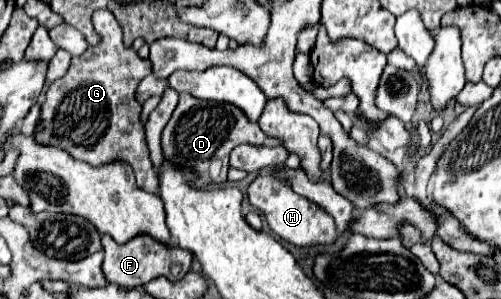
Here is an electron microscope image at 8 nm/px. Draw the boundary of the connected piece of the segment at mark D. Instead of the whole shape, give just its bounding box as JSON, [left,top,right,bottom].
[161,94,281,186]

